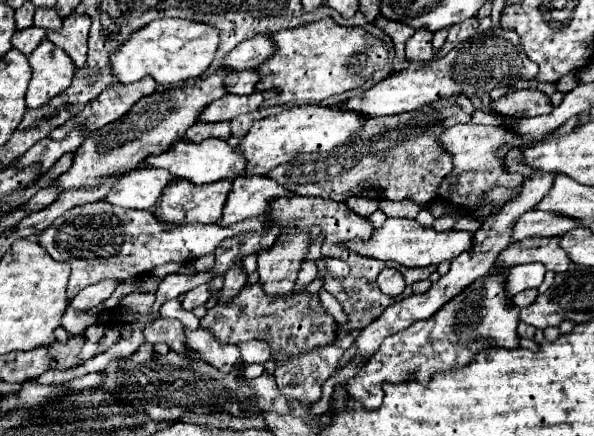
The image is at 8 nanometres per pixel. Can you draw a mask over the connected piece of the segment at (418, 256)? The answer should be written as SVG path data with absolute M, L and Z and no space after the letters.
M388 218L386 224L378 228L368 242L346 242L346 246L362 256L378 260L396 260L402 266L416 268L416 266L440 264L442 260L454 260L460 252L472 248L472 240L474 236L470 232L460 232L460 230L436 232L434 228L422 228L416 220L410 218Z

